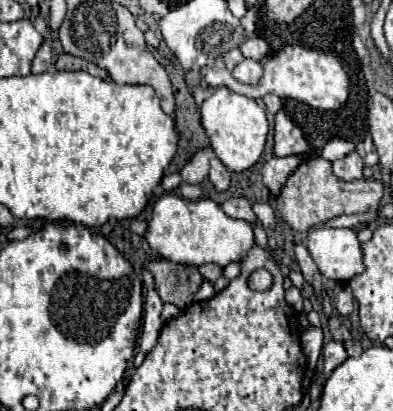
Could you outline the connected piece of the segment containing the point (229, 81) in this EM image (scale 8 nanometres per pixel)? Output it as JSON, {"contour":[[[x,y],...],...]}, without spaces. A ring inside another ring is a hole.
{"contour":[[[222,56],[216,58],[216,64],[212,68],[206,70],[204,82],[210,88],[220,88],[220,86],[228,86],[232,92],[240,94],[240,82],[236,82],[236,78],[232,78],[232,72],[228,72],[228,68],[222,62]]]}

